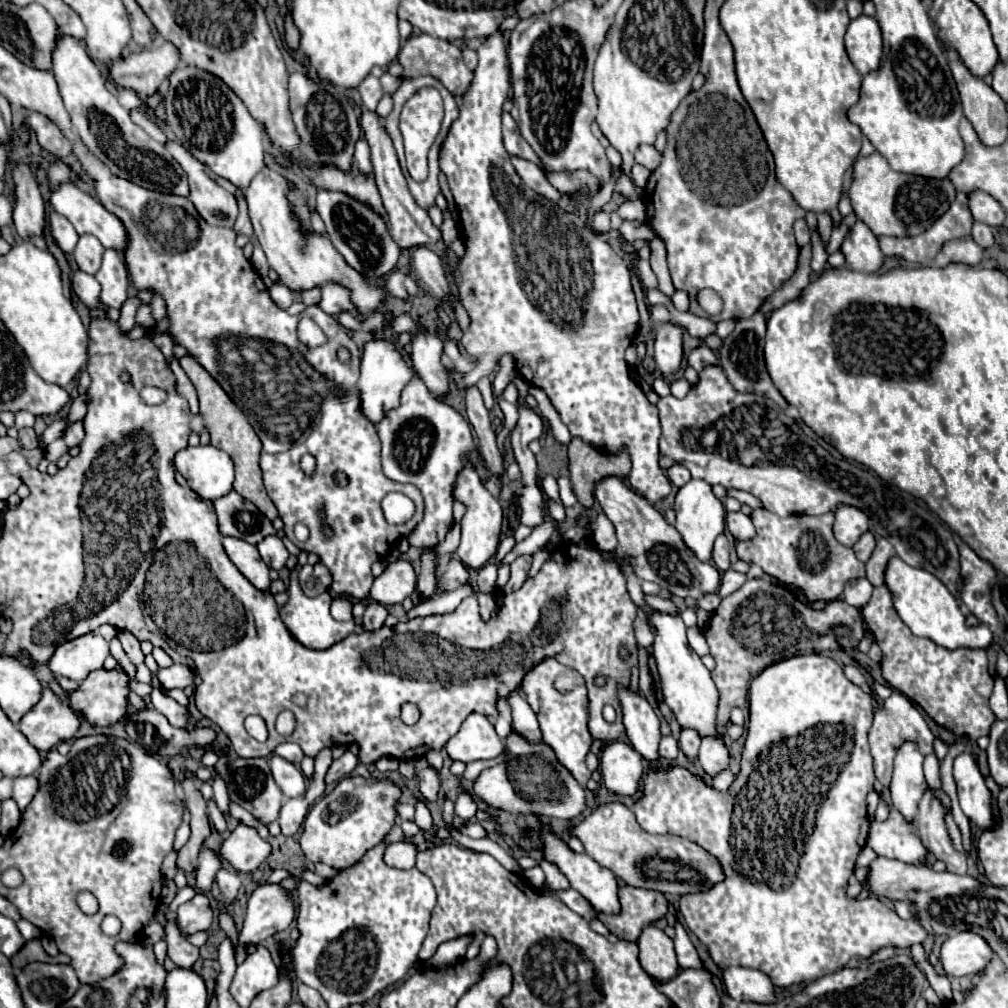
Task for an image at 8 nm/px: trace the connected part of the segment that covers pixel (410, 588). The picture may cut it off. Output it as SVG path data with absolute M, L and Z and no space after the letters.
M398 558L394 562L388 562L384 572L374 578L374 584L370 588L370 598L392 606L398 602L404 602L412 592L416 590L416 574L410 562Z

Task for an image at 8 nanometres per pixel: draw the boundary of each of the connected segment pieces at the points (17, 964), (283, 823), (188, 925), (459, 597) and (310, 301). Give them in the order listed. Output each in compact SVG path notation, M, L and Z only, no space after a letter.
M32 940L32 942L26 942L26 946L18 952L18 954L14 954L10 960L12 960L12 966L16 968L16 970L22 970L26 964L30 964L30 962L46 962L53 964L69 964L70 958L68 956L60 953L56 957L51 957L46 952L44 952L44 948L42 948L42 944L40 944L40 940Z
M298 796L298 798L288 798L280 810L280 816L278 816L278 822L280 822L280 828L282 828L282 834L284 836L294 836L306 814L308 814L308 798L306 796Z
M198 892L190 902L178 906L178 928L182 936L192 936L200 930L208 930L212 924L212 908L208 896Z
M464 585L449 593L436 592L430 599L415 605L406 613L409 619L425 617L432 614L444 614L454 611L460 602L473 594L470 585Z
M314 286L314 288L310 288L310 290L302 290L302 292L300 292L300 300L302 300L306 306L316 306L316 304L320 302L320 298L322 298L320 286Z

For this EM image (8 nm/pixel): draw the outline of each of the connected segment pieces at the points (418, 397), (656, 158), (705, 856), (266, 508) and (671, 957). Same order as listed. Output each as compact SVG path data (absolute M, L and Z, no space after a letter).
M416 376L404 390L400 406L386 414L376 426L382 442L382 468L390 480L414 484L424 498L424 518L408 532L408 540L416 548L434 548L440 544L454 524L452 520L452 486L462 466L486 468L479 447L474 445L468 422L448 404L436 400L424 382Z
M640 146L640 148L636 150L634 158L636 158L638 164L642 164L642 166L648 168L648 170L656 170L658 164L660 164L660 160L662 160L660 152L658 152L654 146Z
M620 802L598 806L590 816L586 816L578 826L574 826L570 834L582 840L584 850L600 866L612 870L630 886L684 896L706 892L714 884L724 880L724 870L710 852L682 836L648 834L636 822L634 812Z
M184 356L178 360L182 370L188 374L188 378L192 380L196 392L198 392L198 400L200 400L200 414L204 418L204 426L210 430L212 436L212 444L218 446L220 450L224 450L234 466L236 466L236 480L234 480L234 490L250 500L268 520L274 520L278 516L276 506L272 504L272 500L268 498L264 484L262 484L262 472L260 472L260 450L262 444L254 432L254 428L250 426L246 414L242 414L242 410L228 398L228 394L218 386L218 382L214 382L214 378L210 378L210 374L206 374L206 370L202 370L202 366L198 366L198 362L194 362L194 358Z
M648 926L646 930L642 930L638 938L638 948L640 966L650 978L658 982L668 982L676 976L678 962L674 942L658 926Z

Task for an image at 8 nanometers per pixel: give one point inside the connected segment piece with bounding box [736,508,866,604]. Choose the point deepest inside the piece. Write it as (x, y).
(821, 575)

